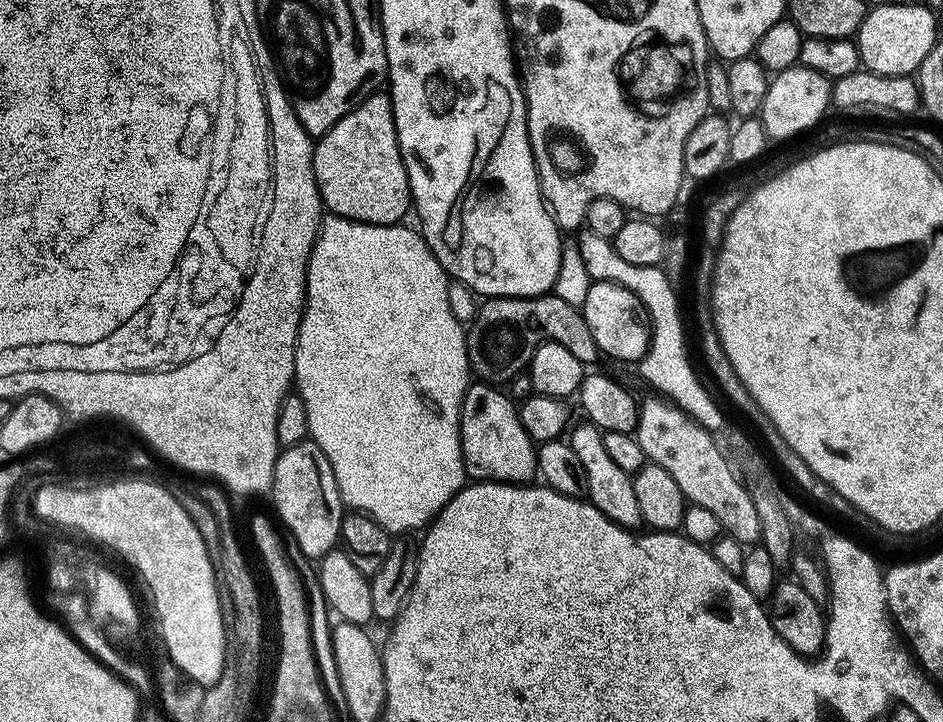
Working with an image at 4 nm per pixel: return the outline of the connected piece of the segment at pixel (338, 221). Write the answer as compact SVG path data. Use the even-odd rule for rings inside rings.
M325 215L324 225L320 227L320 236L316 240L316 245L310 258L310 266L308 267L308 305L304 308L304 321L300 327L298 346L296 347L295 387L298 389L298 392L300 388L300 400L304 403L304 416L308 419L308 432L312 435L309 436L311 443L316 444L322 450L322 454L326 454L326 458L334 470L334 478L340 487L340 499L344 501L345 509L351 510L356 514L363 514L374 518L374 522L378 522L378 526L386 529L393 538L400 538L400 536L406 535L407 532L416 532L419 528L421 530L427 529L435 521L436 517L444 511L444 507L466 487L464 451L462 450L462 442L460 441L460 419L462 418L462 410L464 409L464 399L470 391L471 384L468 383L474 380L472 365L468 362L468 337L466 335L466 328L460 325L460 320L456 317L455 310L452 309L452 292L448 289L450 277L438 262L436 255L430 250L430 246L425 242L423 235L415 227L413 227L414 229L408 227L383 228L382 226L374 226L373 224L360 224L356 220L343 220L341 216Z

